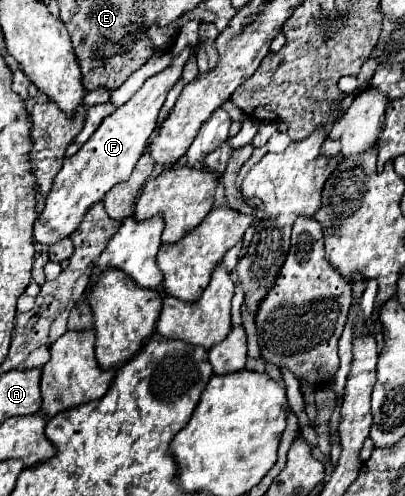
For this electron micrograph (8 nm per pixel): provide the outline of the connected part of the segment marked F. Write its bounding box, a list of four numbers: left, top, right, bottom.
[33,44,199,246]

